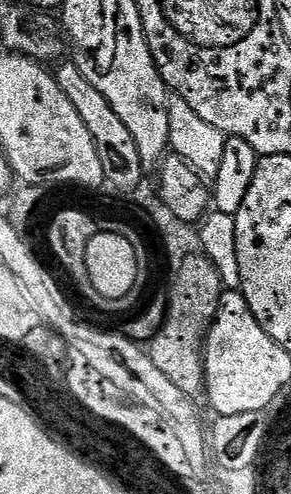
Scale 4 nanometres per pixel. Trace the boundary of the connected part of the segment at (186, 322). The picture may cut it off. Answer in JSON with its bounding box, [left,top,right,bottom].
[149,254,224,398]

